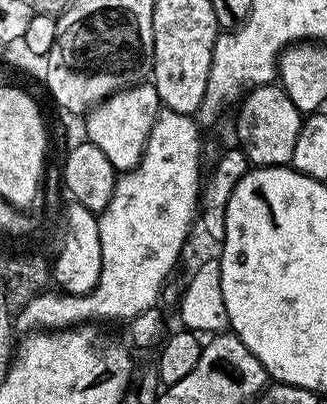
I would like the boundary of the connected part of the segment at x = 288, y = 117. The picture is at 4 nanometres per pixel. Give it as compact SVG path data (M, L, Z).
M277 83L250 88L240 98L240 103L236 144L247 155L250 166L288 166L295 155L295 143L299 139L303 120L303 115L297 110L295 103L291 103L285 90Z

